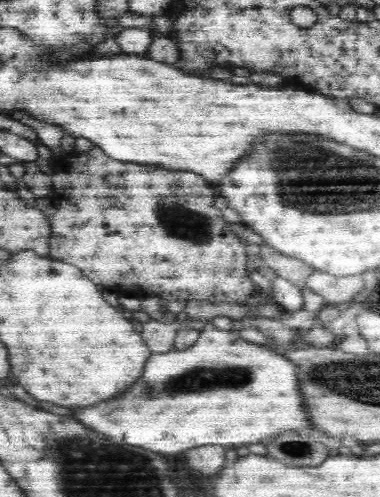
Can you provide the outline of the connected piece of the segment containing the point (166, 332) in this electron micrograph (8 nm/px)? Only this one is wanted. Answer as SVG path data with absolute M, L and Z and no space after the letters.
M154 319L146 320L146 322L142 322L137 326L139 335L150 353L162 353L172 350L174 333L180 328L184 328L184 326L177 322L164 324Z

